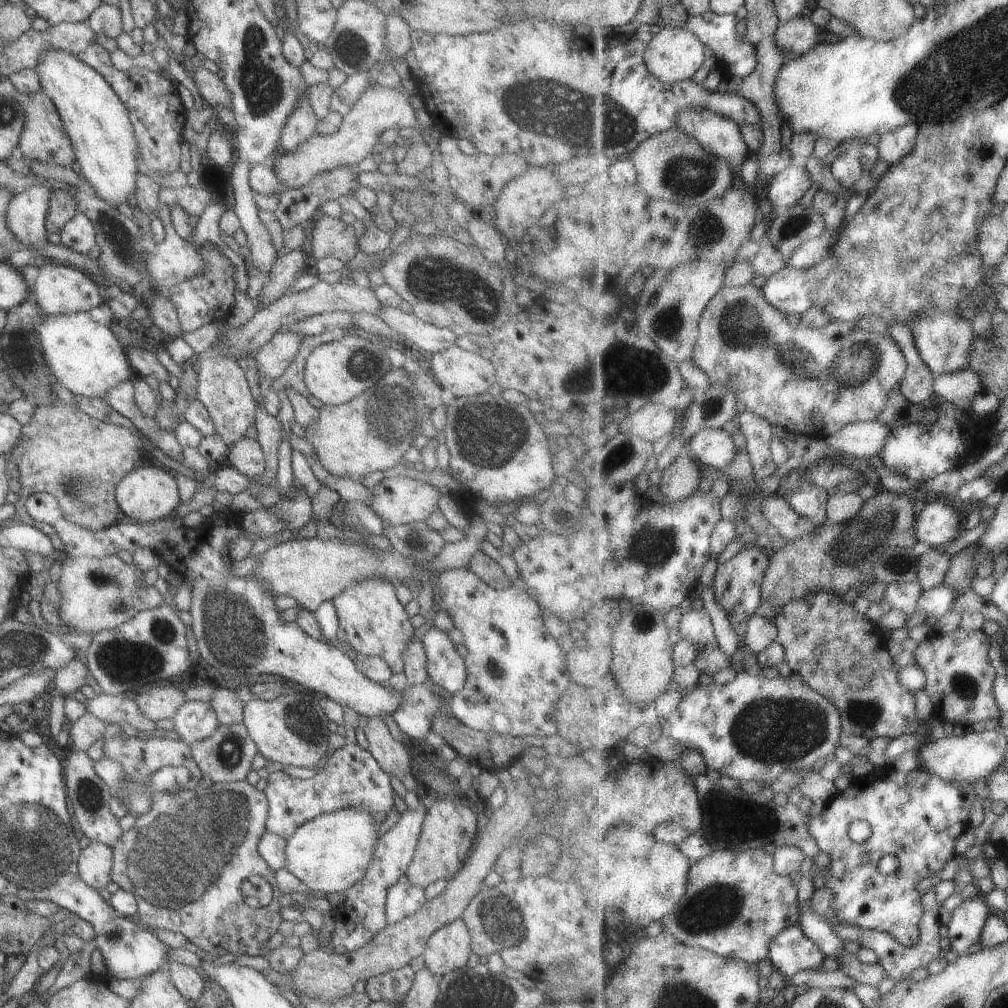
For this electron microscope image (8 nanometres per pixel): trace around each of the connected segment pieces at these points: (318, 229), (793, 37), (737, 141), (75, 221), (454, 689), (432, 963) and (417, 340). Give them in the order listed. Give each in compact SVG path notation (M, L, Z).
M321 216L311 230L311 241L306 243L307 256L310 263L325 257L350 262L360 251L353 228L339 219Z
M799 17L791 22L781 23L778 38L778 46L783 52L794 52L797 56L807 54L821 44L820 38L825 30L816 26L810 18Z
M691 108L678 115L678 127L715 154L738 168L750 153L737 122L709 108Z
M76 213L71 220L65 222L58 231L60 244L69 246L74 252L88 254L89 248L95 244L95 232L91 220L83 214Z
M430 627L420 638L425 654L427 679L451 696L456 694L465 682L463 659L455 651L447 634Z
M457 918L443 924L427 938L420 958L424 966L439 977L466 967L470 955L469 946L469 932L465 924Z
M383 307L377 317L383 320L391 330L401 334L413 345L414 353L427 355L445 350L454 345L456 335L447 328L435 327L418 320L411 313L397 307Z

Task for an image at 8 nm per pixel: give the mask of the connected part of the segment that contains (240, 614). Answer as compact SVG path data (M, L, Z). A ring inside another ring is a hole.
M51 494L31 495L25 500L24 509L32 520L53 526L53 531L61 541L63 545L62 552L66 553L66 557L102 558L103 556L114 555L116 550L126 550L131 553L132 550L137 550L137 548L149 548L160 556L160 560L171 571L189 580L192 584L191 605L188 610L191 615L191 625L189 627L197 642L199 657L209 667L211 666L217 672L221 672L225 679L239 679L239 674L273 674L281 676L286 681L301 685L301 688L305 691L323 694L326 700L351 708L358 716L381 717L389 715L397 710L399 704L403 702L403 694L399 692L399 689L392 690L388 683L378 684L360 675L354 666L354 662L349 660L341 650L330 645L329 642L309 638L305 632L301 632L292 622L279 620L280 611L273 604L274 596L266 593L261 582L257 582L255 578L249 578L247 575L237 577L227 574L227 568L233 564L233 561L229 558L229 548L231 548L229 544L231 544L231 540L239 537L243 530L249 533L250 536L263 536L270 530L276 533L286 528L283 522L277 522L275 517L269 518L270 515L267 515L264 511L255 510L255 512L241 513L236 517L231 512L228 512L226 516L214 512L203 524L193 529L185 528L183 525L172 526L171 518L167 518L151 522L151 524L115 522L113 526L110 525L91 532L83 530L75 524L65 522L59 512L60 508Z

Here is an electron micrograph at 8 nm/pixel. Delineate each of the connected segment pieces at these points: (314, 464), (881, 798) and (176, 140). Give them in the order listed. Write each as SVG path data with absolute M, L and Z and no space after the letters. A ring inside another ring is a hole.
M305 455L309 467L315 479L323 486L327 486L331 490L334 490L340 499L344 501L354 501L367 505L373 500L373 488L366 488L357 481L350 479L341 479L337 476L333 476L328 471L325 471L323 467L318 464L317 460L313 460L311 456Z
M877 767L862 777L852 777L848 789L824 804L818 816L810 818L809 832L815 838L819 849L830 857L830 871L825 884L833 890L835 904L831 906L830 922L849 924L863 929L887 931L898 938L905 946L916 946L919 942L919 922L926 913L921 897L923 892L919 882L935 876L945 864L958 854L955 852L955 839L965 832L969 825L972 802L975 802L973 781L953 782L929 774L927 770L899 772L891 767ZM855 820L863 820L872 829L871 836L864 842L855 842L849 836L849 828ZM887 855L896 856L900 865L893 874L883 874L879 870L879 860Z
M96 43L87 46L85 50L81 50L75 56L79 62L83 62L91 70L95 70L123 104L129 116L141 160L141 165L138 166L136 172L141 175L150 175L151 172L171 174L178 170L180 168L179 143L182 142L181 129L183 123L186 122L186 116L173 84L145 68L116 70L110 63L109 52Z

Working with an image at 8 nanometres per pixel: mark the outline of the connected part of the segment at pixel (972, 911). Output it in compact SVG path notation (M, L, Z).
M980 894L965 899L963 906L952 913L952 919L948 924L952 950L958 955L968 953L969 948L981 940L987 918L990 918L992 912Z

